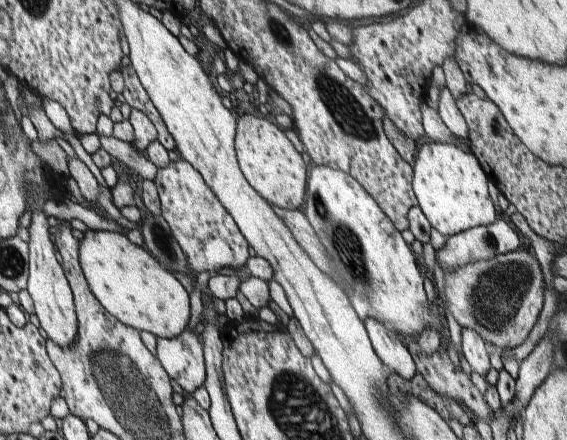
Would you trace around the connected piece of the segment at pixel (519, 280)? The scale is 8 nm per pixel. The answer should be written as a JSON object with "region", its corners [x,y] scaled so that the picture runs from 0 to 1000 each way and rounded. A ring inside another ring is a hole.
{"region":[[[924,561],[901,575],[873,580],[869,589],[855,589],[855,593],[848,589],[848,593],[813,602],[802,616],[788,616],[783,625],[781,695],[785,693],[783,700],[792,705],[813,745],[841,752],[852,775],[889,798],[919,784],[937,757],[937,748],[944,743],[958,698],[958,657],[961,657],[961,643],[958,643],[954,602],[947,598],[935,564]]]}

